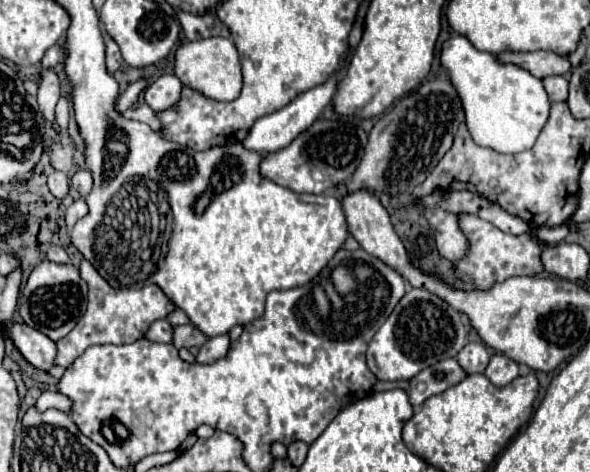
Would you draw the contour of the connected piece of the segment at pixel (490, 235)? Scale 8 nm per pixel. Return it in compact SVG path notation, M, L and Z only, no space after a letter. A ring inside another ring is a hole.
M461 214L459 224L461 224L463 234L471 242L471 248L469 248L469 254L463 260L455 262L455 274L461 280L471 280L475 288L487 290L495 282L503 282L511 276L537 276L539 272L543 272L541 244L539 244L539 238L535 236L535 232L537 232L535 226L531 226L531 232L513 236L513 234L501 232L491 222L481 220L473 214Z

